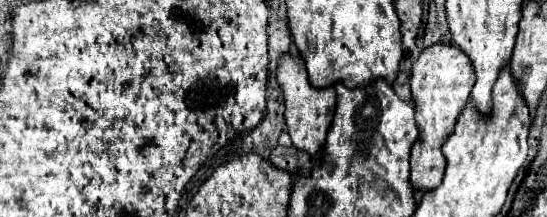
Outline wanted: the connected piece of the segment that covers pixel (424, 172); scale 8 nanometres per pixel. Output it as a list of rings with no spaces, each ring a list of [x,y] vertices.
[[[437,43],[433,47],[427,47],[425,51],[421,51],[419,59],[413,63],[413,73],[411,73],[411,97],[415,101],[415,121],[419,127],[419,139],[411,149],[411,185],[415,191],[431,191],[435,187],[439,187],[441,179],[443,179],[443,169],[445,169],[445,157],[441,153],[443,143],[449,139],[449,135],[455,129],[455,123],[463,111],[463,107],[469,101],[469,93],[473,87],[475,79],[473,79],[473,67],[469,67],[469,59],[465,59],[461,55],[461,51],[457,51],[457,47],[449,45],[449,43]]]

